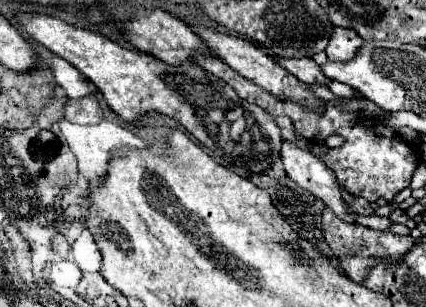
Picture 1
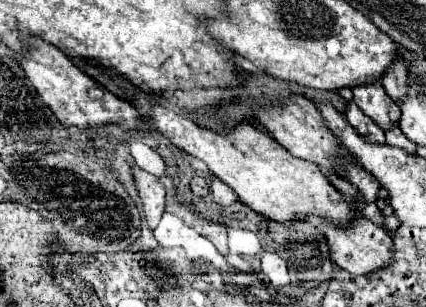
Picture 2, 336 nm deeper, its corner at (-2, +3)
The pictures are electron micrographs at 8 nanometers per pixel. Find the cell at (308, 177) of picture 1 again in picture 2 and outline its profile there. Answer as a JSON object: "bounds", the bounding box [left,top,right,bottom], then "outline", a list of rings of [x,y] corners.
{"bounds":[326,217,394,275],"outline":[[[358,217],[350,229],[332,229],[328,223],[326,223],[326,239],[328,239],[328,249],[330,249],[330,255],[332,255],[332,261],[354,273],[354,275],[370,275],[370,273],[376,273],[378,269],[384,269],[386,265],[390,265],[392,257],[394,257],[394,243],[390,239],[390,235],[374,225],[372,221],[364,219],[364,217]]]}

